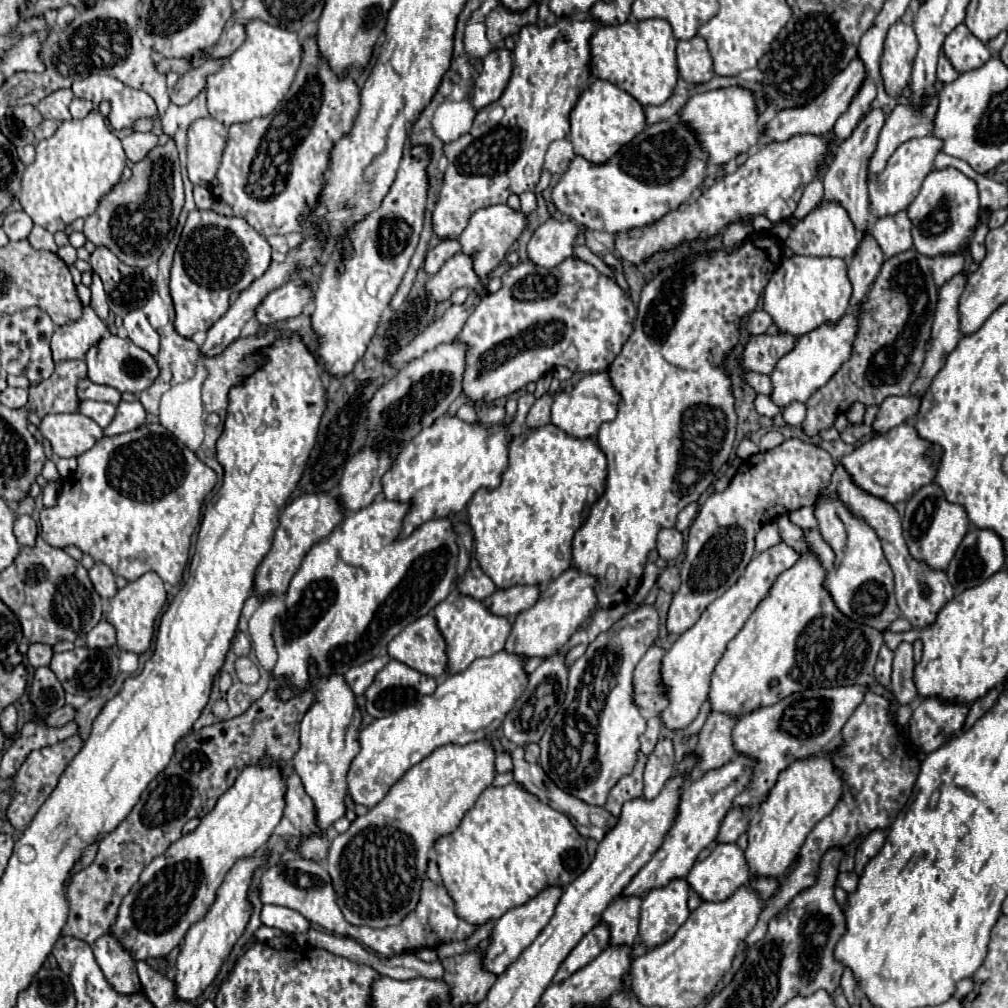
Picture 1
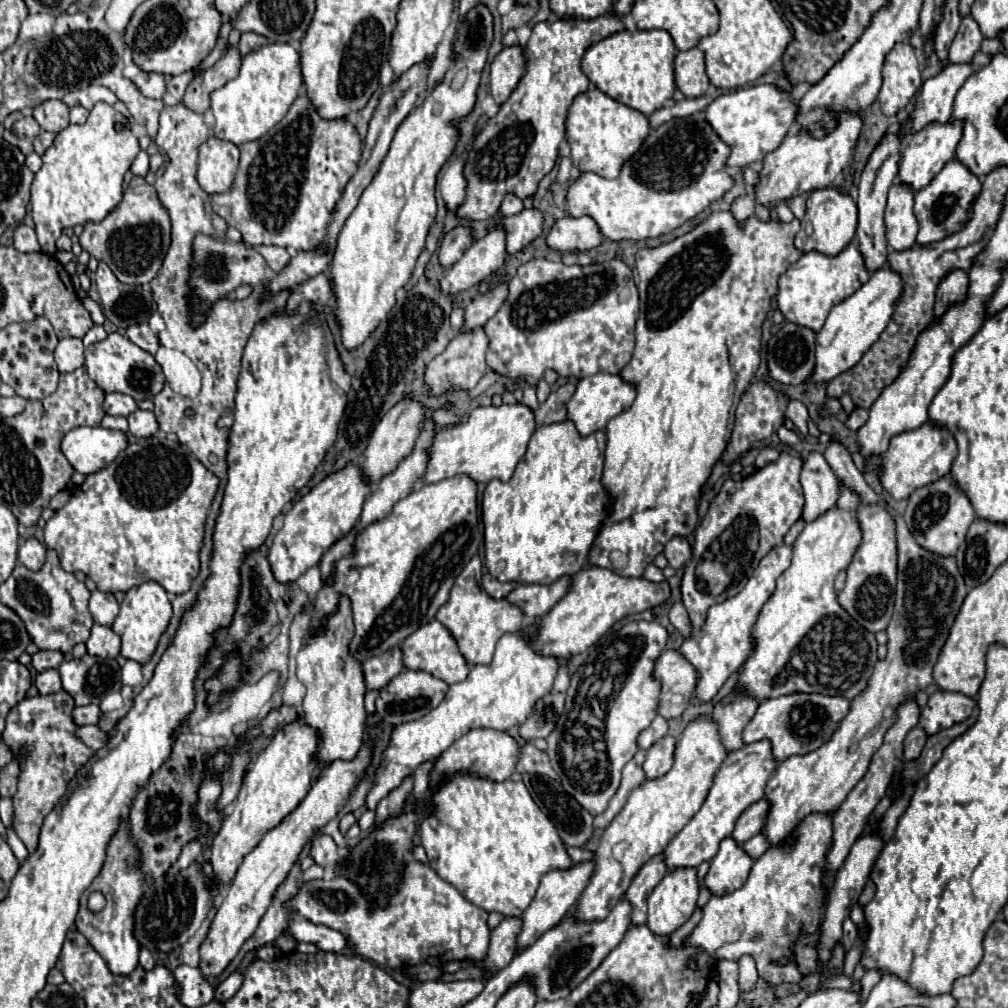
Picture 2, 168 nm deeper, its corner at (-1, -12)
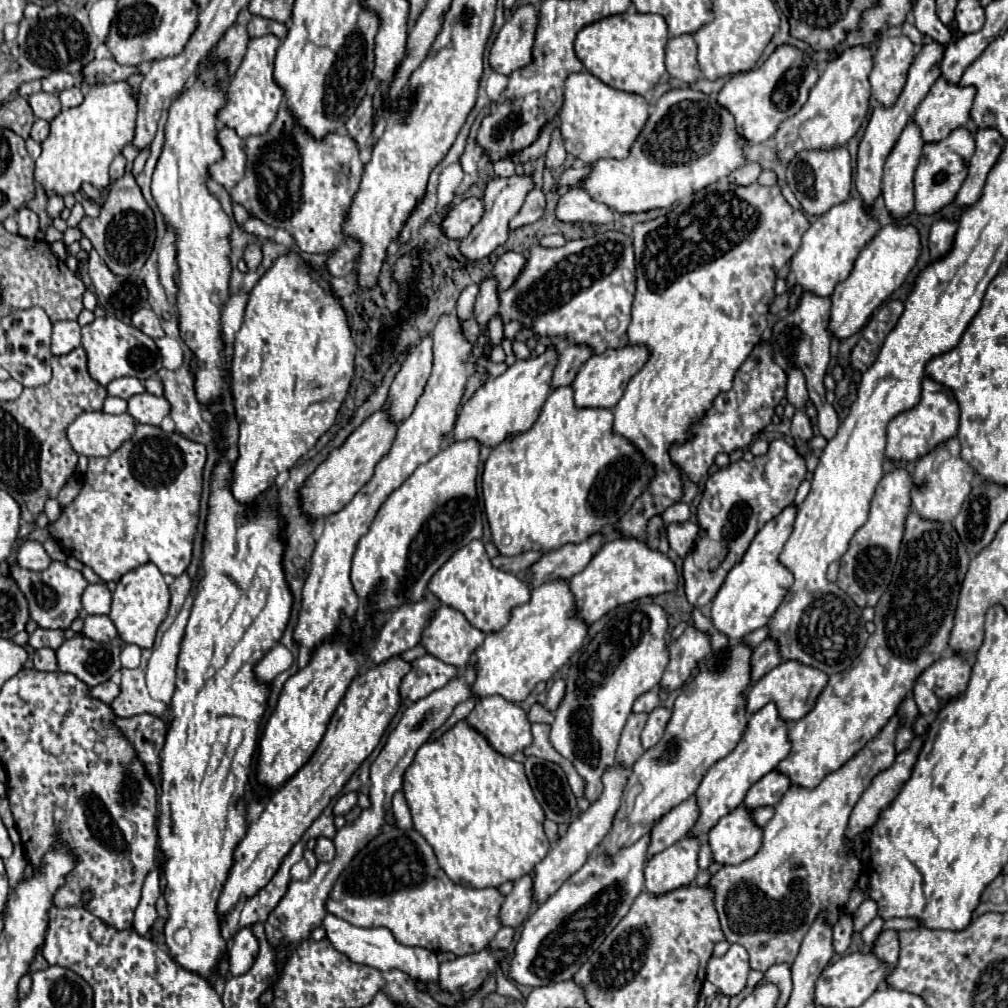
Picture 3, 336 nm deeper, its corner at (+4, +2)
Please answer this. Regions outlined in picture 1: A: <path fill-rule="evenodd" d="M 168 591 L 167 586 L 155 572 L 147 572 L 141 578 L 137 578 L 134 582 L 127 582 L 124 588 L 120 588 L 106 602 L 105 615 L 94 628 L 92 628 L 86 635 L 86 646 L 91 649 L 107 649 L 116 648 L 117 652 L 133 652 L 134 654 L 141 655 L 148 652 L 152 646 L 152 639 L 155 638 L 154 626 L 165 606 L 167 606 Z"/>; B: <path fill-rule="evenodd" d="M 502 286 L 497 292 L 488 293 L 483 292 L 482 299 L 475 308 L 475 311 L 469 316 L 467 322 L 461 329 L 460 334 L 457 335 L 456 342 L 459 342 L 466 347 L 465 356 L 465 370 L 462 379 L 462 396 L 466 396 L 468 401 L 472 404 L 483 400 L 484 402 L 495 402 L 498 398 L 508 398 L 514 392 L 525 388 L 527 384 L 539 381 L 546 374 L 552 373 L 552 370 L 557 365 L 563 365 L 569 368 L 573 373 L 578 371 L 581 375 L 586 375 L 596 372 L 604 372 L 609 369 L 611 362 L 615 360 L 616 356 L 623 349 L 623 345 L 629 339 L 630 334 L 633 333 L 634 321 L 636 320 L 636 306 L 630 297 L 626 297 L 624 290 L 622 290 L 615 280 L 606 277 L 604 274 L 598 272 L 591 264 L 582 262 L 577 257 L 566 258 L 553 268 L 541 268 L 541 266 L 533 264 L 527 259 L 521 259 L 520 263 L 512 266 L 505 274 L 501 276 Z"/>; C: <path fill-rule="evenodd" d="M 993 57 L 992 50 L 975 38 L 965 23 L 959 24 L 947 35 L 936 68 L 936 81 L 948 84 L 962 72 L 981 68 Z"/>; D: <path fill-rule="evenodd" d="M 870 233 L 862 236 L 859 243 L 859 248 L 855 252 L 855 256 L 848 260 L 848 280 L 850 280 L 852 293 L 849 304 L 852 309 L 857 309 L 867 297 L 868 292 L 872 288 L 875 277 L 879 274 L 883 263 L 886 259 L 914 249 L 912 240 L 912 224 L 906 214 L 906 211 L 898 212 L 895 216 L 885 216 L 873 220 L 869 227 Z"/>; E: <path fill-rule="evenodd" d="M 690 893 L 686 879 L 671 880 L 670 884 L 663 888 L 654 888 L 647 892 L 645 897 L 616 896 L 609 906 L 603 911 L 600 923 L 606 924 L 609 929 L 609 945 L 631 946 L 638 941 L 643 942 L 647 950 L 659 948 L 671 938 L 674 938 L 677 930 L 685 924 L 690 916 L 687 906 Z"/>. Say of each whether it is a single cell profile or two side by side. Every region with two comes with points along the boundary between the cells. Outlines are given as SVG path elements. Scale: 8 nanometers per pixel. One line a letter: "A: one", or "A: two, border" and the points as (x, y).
A: two, border (103, 618), (115, 630), (116, 647)
B: one
C: two, border (941, 53), (949, 63), (960, 72)
D: two, border (870, 232), (870, 235), (886, 258)
E: two, border (642, 897), (637, 924), (638, 938)

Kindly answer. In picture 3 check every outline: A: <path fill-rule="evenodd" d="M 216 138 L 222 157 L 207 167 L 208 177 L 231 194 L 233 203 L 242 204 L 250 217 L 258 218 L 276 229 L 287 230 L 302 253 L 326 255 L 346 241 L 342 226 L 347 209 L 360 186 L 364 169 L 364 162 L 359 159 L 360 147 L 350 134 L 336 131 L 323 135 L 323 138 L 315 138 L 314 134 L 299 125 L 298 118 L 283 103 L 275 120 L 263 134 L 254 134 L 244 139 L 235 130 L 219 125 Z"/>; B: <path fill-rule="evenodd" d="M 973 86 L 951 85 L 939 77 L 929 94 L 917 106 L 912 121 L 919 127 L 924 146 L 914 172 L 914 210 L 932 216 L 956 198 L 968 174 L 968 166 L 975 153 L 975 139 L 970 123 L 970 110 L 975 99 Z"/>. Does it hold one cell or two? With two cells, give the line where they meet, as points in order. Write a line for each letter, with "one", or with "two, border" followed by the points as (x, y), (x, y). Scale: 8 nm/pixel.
A: two, border (244, 139), (245, 167), (243, 175), (228, 191)
B: two, border (968, 126), (953, 129), (940, 141), (924, 144)

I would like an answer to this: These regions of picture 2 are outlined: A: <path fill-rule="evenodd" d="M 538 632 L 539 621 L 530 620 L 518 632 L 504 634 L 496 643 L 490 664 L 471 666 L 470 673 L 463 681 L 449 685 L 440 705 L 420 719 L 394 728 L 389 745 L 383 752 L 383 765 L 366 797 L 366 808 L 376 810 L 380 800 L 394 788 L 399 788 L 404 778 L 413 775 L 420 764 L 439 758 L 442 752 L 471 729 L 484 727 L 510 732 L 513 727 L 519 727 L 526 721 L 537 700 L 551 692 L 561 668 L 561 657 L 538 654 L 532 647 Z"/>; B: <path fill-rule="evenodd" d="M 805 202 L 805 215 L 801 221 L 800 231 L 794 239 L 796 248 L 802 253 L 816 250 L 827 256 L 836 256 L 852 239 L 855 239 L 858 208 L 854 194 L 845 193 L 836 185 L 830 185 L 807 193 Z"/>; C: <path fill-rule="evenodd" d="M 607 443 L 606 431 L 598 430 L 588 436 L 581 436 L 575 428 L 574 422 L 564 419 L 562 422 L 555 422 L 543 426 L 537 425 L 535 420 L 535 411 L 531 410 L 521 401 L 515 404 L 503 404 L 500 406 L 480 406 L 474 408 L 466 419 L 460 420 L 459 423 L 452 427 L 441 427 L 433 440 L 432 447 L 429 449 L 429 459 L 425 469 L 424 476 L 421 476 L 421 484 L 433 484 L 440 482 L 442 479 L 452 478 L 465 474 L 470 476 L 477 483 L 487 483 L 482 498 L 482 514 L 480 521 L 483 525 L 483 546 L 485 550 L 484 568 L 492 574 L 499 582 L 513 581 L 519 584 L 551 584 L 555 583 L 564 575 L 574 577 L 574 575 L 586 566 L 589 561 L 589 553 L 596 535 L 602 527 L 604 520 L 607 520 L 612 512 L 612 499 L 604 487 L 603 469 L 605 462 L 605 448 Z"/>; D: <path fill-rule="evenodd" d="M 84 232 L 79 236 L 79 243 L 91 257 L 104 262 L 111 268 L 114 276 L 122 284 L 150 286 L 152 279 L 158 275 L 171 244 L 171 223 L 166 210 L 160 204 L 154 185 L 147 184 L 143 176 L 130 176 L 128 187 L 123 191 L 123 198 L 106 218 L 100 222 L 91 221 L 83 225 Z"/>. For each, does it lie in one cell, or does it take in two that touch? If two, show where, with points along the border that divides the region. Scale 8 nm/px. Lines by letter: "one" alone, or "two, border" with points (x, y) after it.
A: one
B: one
C: two, border (537, 425), (511, 476), (505, 481), (495, 478), (487, 483)
D: one

